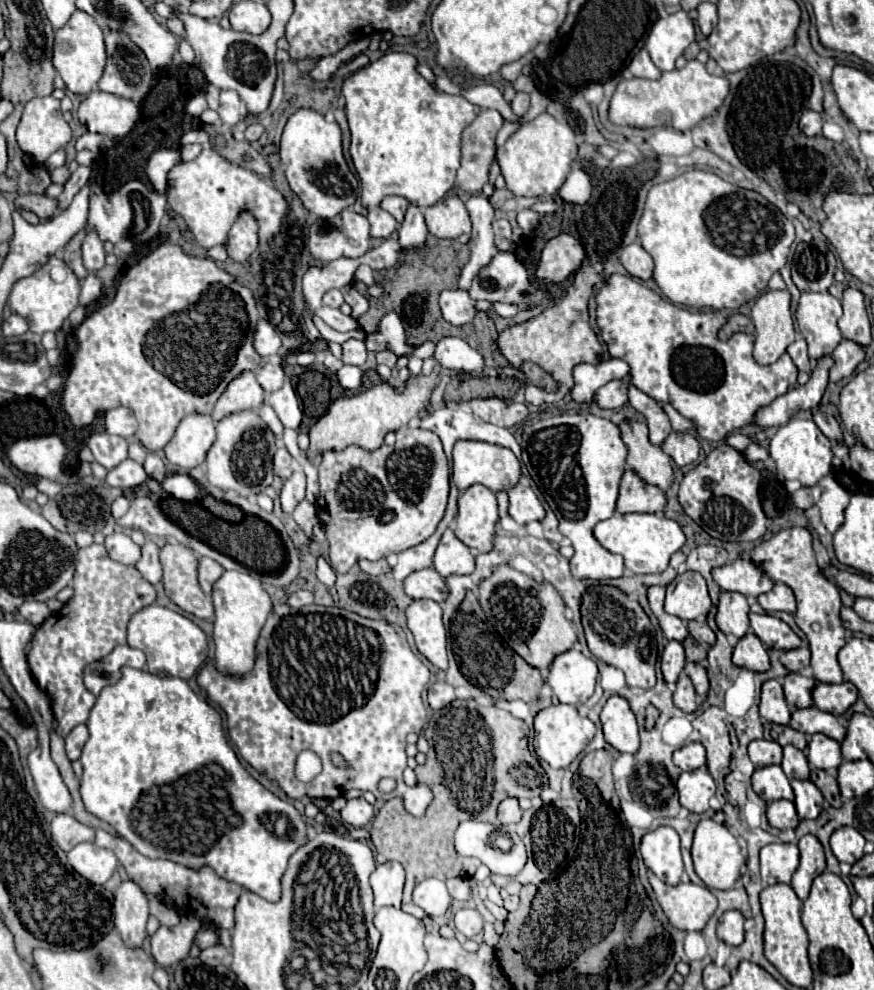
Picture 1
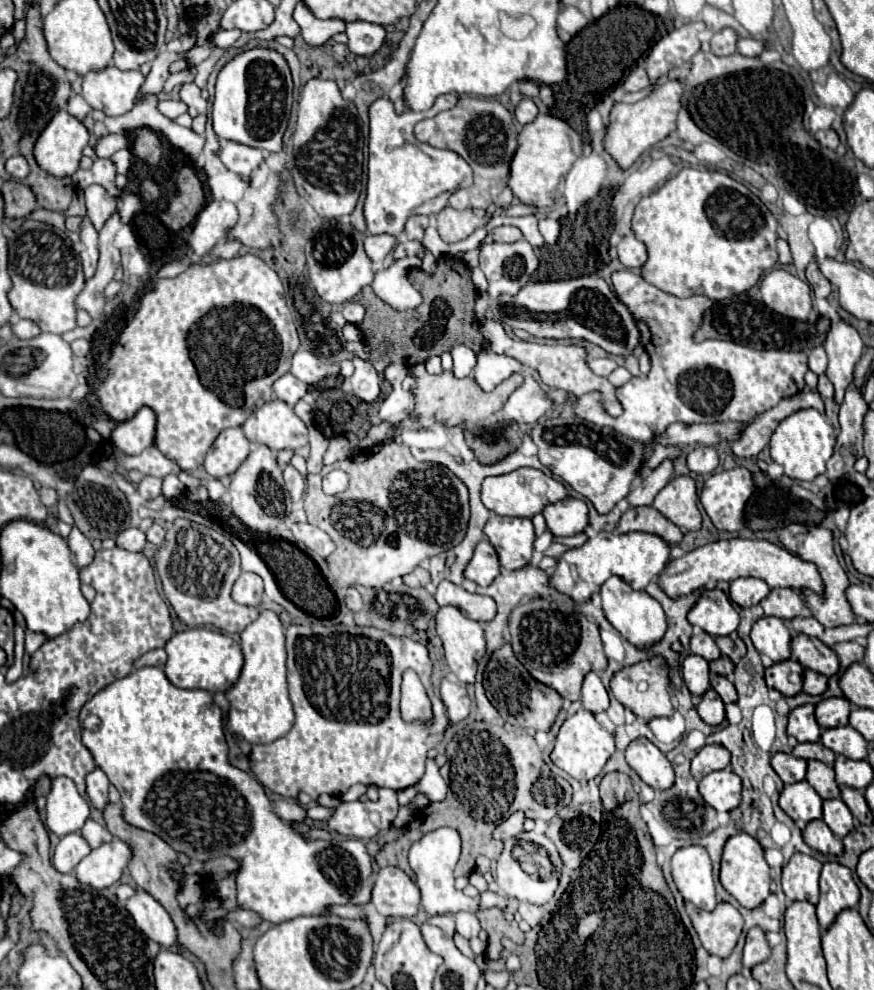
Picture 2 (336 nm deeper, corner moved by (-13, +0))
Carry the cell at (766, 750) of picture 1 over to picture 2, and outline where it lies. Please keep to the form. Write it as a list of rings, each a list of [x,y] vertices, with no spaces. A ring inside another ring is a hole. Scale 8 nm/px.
[[[777,752],[771,756],[771,766],[785,784],[793,784],[793,782],[803,780],[805,770],[807,770],[805,760],[799,760],[799,758],[795,758],[791,754],[783,754],[783,752]]]

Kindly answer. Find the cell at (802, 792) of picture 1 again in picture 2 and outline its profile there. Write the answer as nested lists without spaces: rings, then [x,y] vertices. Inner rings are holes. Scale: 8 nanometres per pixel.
[[[841,798],[823,800],[823,822],[839,838],[847,836],[849,830],[853,828],[853,816],[851,816],[847,804],[843,804]]]

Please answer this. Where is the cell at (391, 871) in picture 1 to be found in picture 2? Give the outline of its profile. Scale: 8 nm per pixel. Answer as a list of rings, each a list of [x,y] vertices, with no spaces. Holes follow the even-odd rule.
[[[395,866],[379,870],[371,900],[385,918],[413,918],[419,912],[419,888]]]

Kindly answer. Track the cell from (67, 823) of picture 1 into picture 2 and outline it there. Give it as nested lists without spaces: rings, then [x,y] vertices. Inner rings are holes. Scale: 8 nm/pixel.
[[[71,832],[59,840],[53,850],[53,866],[59,872],[73,872],[75,866],[91,852],[87,840],[83,840],[81,832]]]

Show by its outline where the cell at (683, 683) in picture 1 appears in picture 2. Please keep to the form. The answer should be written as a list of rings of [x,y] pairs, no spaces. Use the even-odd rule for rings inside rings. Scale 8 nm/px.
[[[709,688],[703,696],[701,696],[701,702],[697,706],[697,712],[699,716],[711,724],[711,726],[717,726],[725,720],[725,708],[723,708],[723,700],[719,700],[719,696],[715,696],[715,690]]]

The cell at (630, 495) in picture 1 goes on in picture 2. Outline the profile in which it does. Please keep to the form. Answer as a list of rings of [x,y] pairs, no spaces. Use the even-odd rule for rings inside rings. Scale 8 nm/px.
[[[653,506],[647,508],[629,508],[627,512],[623,512],[621,520],[619,520],[619,532],[651,532],[661,536],[665,542],[671,544],[679,544],[683,534],[679,530],[679,526],[671,524],[671,520],[667,520],[659,510],[655,510]]]

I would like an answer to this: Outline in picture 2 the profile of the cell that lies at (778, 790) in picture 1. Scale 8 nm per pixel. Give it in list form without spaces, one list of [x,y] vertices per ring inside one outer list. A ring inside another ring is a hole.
[[[807,780],[789,784],[779,794],[779,806],[799,824],[821,818],[821,796],[809,786]]]

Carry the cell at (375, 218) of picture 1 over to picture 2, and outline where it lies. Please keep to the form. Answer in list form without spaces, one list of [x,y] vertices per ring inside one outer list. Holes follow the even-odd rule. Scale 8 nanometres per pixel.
[[[367,234],[365,236],[365,252],[371,260],[383,260],[395,246],[395,238],[391,234]]]

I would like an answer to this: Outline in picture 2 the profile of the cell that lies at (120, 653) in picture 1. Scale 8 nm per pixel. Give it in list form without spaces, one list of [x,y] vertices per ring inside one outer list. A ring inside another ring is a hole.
[[[151,650],[151,652],[147,652],[147,654],[143,654],[143,656],[139,656],[137,660],[135,660],[135,664],[133,664],[133,668],[143,668],[143,666],[163,666],[165,664],[165,660],[167,660],[167,654],[165,654],[165,650]]]

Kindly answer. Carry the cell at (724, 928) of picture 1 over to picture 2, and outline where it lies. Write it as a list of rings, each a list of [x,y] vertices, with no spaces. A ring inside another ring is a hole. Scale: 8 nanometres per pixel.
[[[751,928],[747,932],[747,938],[745,938],[745,948],[743,948],[743,966],[745,968],[753,968],[755,964],[759,962],[765,962],[771,954],[771,948],[769,948],[769,942],[765,938],[765,932],[761,928]]]

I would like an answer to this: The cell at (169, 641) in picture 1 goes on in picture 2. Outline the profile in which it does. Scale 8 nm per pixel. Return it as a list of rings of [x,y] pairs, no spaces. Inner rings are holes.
[[[187,628],[183,632],[175,632],[167,640],[165,652],[167,652],[167,664],[163,668],[165,676],[177,688],[201,688],[211,694],[225,692],[239,678],[243,666],[241,646],[233,638],[209,628]]]

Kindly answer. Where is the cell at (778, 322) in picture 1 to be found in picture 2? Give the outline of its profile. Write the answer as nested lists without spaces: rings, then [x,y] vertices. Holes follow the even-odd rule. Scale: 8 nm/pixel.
[[[771,270],[759,290],[769,310],[791,320],[807,322],[811,314],[811,288],[807,282],[785,270]]]

